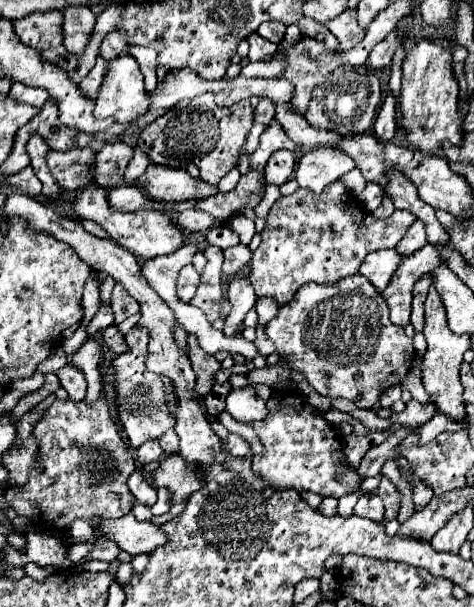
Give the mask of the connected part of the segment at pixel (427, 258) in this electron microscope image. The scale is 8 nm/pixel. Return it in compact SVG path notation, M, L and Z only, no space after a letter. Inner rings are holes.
M426 244L422 250L414 252L412 256L404 258L396 274L392 276L388 288L382 292L388 308L390 308L390 318L398 326L408 326L410 324L410 302L412 302L412 288L414 282L424 274L440 264L444 264L442 256L442 246Z

